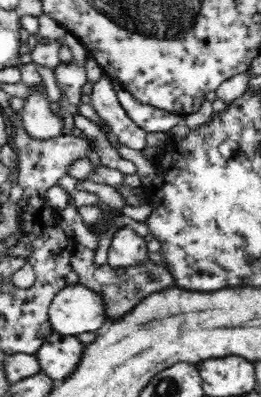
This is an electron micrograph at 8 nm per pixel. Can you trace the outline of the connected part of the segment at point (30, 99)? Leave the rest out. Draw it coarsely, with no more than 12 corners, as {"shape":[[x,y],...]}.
{"shape":[[29,86],[20,111],[25,133],[45,141],[64,135],[45,87]]}

